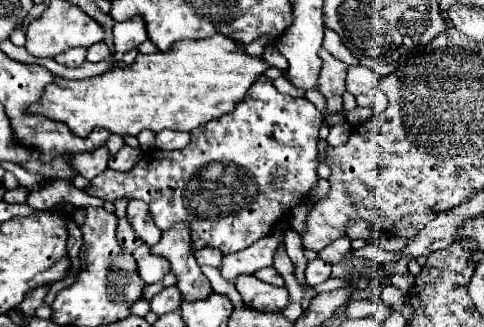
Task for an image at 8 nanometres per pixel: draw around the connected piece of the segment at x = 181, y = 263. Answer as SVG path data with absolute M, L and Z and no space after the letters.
M176 223L168 231L162 231L162 239L152 247L152 253L170 261L172 273L178 277L178 289L182 291L182 297L198 301L210 295L212 287L196 263L190 241L188 223Z

